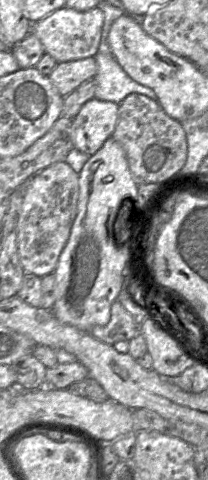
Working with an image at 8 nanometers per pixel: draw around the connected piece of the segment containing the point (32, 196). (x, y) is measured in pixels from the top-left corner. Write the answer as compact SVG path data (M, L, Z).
M65 161L44 168L25 183L25 195L17 223L19 261L25 273L43 277L54 272L77 214L79 173Z

